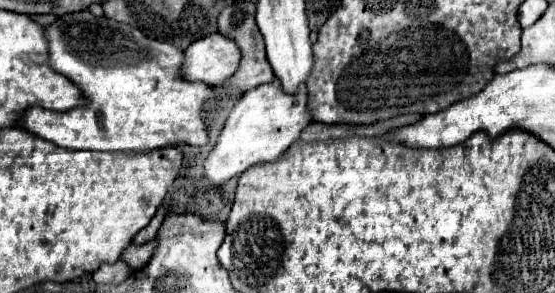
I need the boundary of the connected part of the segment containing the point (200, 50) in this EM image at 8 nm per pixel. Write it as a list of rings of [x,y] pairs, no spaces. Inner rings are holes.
[[[213,33],[205,39],[199,39],[197,43],[191,43],[183,51],[179,75],[185,81],[201,81],[217,87],[237,71],[239,57],[241,53],[231,39]]]

